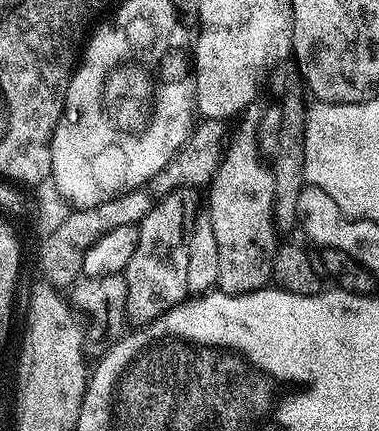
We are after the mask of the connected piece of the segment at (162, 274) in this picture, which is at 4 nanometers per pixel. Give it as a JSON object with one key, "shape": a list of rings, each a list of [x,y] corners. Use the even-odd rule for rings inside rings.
{"shape":[[[177,188],[158,200],[139,224],[139,245],[135,245],[135,253],[131,256],[131,261],[127,261],[123,272],[127,281],[123,302],[125,302],[125,311],[129,314],[133,325],[144,325],[155,321],[163,313],[175,309],[190,298],[191,292],[187,285],[187,245],[189,244],[189,231],[193,228],[195,217],[199,214],[197,195],[198,192],[194,188]]]}

